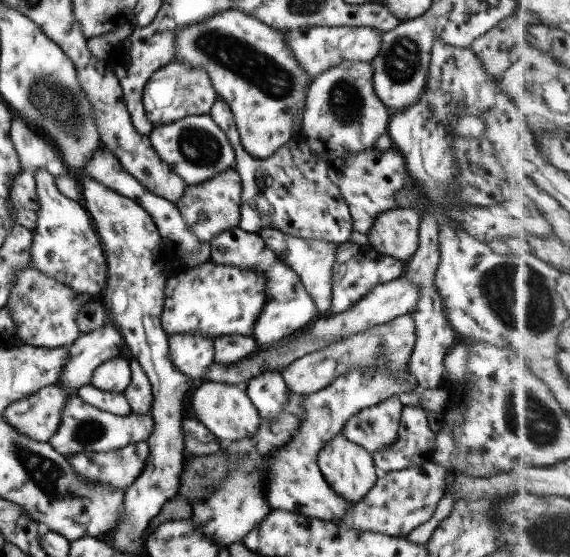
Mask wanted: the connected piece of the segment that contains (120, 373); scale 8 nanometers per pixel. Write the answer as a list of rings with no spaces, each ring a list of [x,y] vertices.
[[[113,358],[94,370],[89,384],[102,391],[123,393],[131,383],[131,373],[129,361]]]

